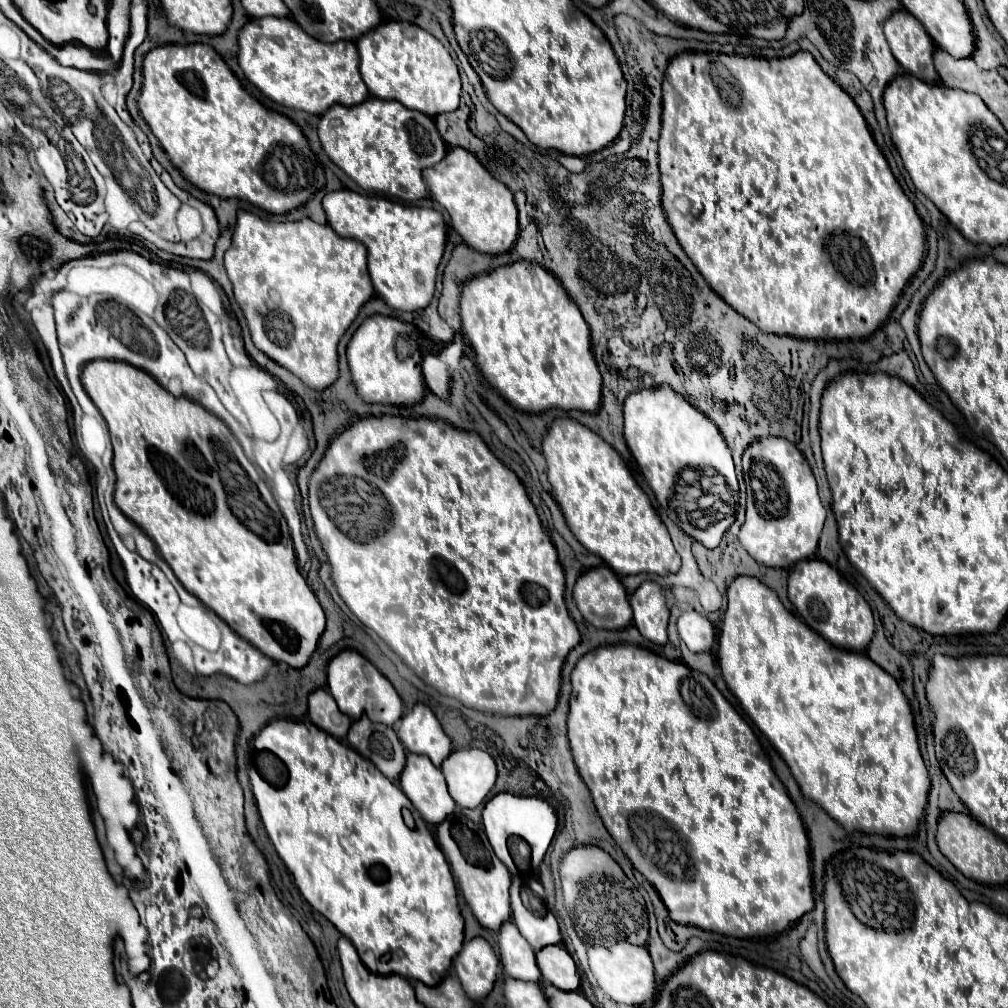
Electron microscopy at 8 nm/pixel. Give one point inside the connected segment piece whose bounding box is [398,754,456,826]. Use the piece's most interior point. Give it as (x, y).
(423, 783)

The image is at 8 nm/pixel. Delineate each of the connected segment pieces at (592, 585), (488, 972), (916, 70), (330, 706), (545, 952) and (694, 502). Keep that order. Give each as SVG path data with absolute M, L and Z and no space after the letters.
M598 566L588 572L584 572L574 586L574 600L582 616L596 628L606 628L606 630L620 630L626 628L632 622L632 608L628 602L628 594L624 586L620 584L618 574L608 568L608 566Z
M472 938L462 946L454 960L456 976L470 1000L488 996L498 978L498 956L484 938Z
M896 10L884 24L886 42L898 60L898 64L912 76L936 84L938 74L934 70L934 42L926 34L924 26L912 18L906 10Z
M316 690L310 694L308 716L312 724L320 726L320 730L332 734L338 740L342 740L348 734L352 724L352 720L338 710L334 698L326 690Z
M546 946L540 952L536 952L536 960L542 978L552 986L570 992L580 988L580 974L564 946Z
M670 386L632 392L624 402L624 436L666 514L688 536L716 548L736 520L738 480L718 426Z

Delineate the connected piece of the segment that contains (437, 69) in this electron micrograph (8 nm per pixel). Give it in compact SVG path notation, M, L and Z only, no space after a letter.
M390 20L364 34L358 42L360 74L370 94L398 100L428 116L452 112L460 104L460 74L450 52L426 30L410 22Z

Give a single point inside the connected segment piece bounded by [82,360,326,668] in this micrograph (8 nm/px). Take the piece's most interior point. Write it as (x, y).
(244, 571)

